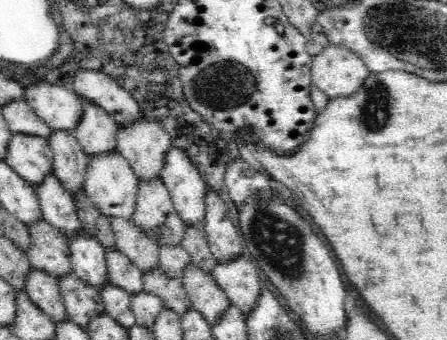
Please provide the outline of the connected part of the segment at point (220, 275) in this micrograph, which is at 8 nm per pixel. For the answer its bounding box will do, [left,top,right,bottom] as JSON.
[210,255,263,317]

